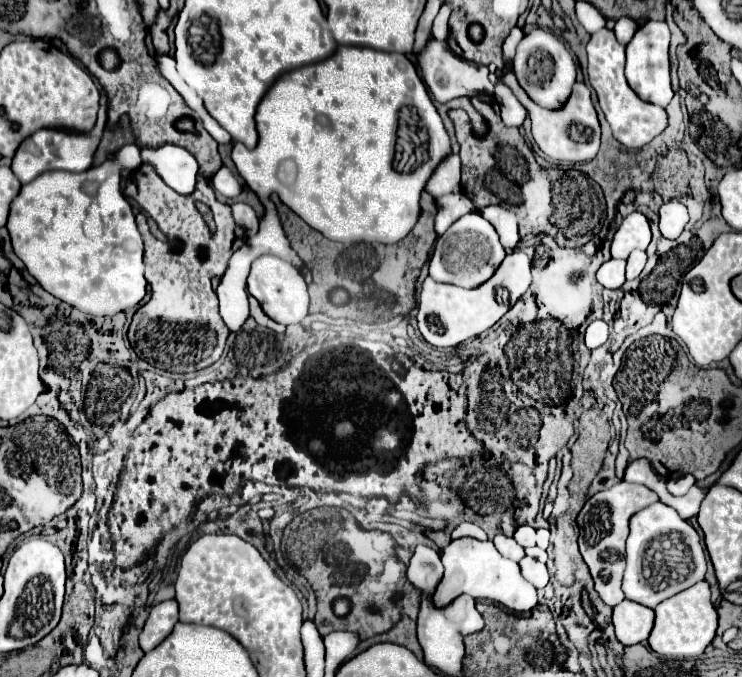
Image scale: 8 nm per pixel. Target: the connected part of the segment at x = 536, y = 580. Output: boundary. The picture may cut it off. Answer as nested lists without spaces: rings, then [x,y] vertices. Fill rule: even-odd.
[[[524,559],[522,561],[522,575],[524,579],[528,579],[536,589],[544,587],[548,583],[548,571],[546,565],[542,561],[536,559]]]

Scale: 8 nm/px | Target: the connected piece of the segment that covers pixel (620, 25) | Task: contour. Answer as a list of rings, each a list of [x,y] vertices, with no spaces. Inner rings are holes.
[[[620,17],[620,19],[616,21],[616,25],[614,25],[614,33],[616,33],[616,37],[620,39],[620,43],[624,43],[624,45],[632,39],[632,35],[636,33],[636,29],[638,29],[636,21],[632,21],[632,19],[628,19],[628,17]]]

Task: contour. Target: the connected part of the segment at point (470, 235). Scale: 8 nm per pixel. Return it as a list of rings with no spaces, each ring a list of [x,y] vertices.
[[[474,211],[460,217],[442,237],[436,239],[434,253],[430,259],[430,277],[434,277],[440,283],[478,287],[480,283],[484,283],[484,279],[492,277],[492,271],[496,271],[504,255],[504,247],[500,245],[494,227],[480,213]]]

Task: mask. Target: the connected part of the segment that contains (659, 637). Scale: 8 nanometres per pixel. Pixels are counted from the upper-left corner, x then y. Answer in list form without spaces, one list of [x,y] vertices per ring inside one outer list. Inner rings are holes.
[[[700,581],[654,607],[654,627],[648,643],[658,655],[668,659],[698,659],[712,643],[716,629],[718,613],[710,601],[710,587],[706,581]]]

